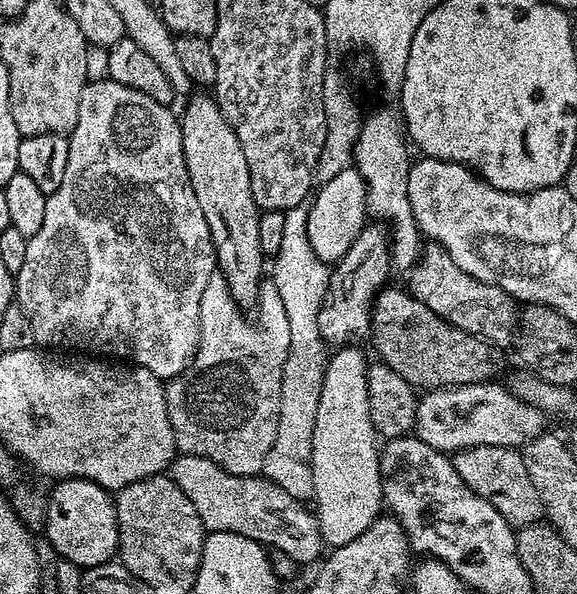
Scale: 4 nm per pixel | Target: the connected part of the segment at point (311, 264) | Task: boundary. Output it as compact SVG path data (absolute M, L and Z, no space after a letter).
M300 206L298 208L290 208L285 212L285 230L281 234L281 246L277 250L277 254L273 258L275 269L270 269L270 279L277 286L277 294L281 294L281 302L285 306L285 314L289 317L289 358L285 358L285 370L281 378L281 414L277 422L277 438L273 442L273 450L269 450L269 454L265 458L265 466L262 470L262 475L266 479L271 480L274 484L281 486L286 493L291 497L296 497L298 500L306 501L312 497L313 486L313 470L311 469L311 451L313 450L313 422L317 422L317 402L321 398L321 386L325 378L325 370L327 369L327 357L329 355L329 345L324 340L321 330L319 329L319 312L323 309L323 300L327 297L327 283L331 281L331 273L328 265L324 264L321 258L317 258L317 254L313 254L313 246L309 246L309 234L307 233L307 208Z

